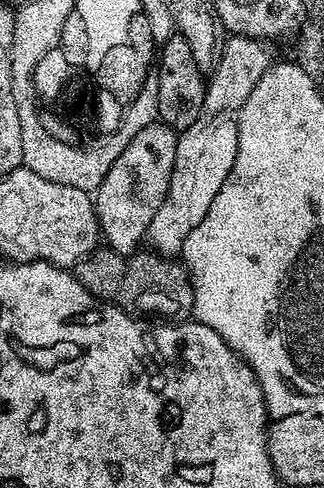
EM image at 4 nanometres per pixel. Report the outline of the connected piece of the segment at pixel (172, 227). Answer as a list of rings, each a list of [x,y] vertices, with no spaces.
[[[241,34],[229,37],[222,48],[222,56],[207,81],[202,112],[190,128],[179,131],[174,152],[174,168],[170,172],[170,188],[166,188],[166,200],[158,207],[154,220],[150,220],[147,245],[156,253],[176,256],[186,244],[186,236],[206,220],[214,196],[226,184],[228,173],[234,168],[238,156],[238,124],[242,104],[246,96],[254,92],[254,84],[274,64],[271,41],[263,38],[247,38]]]

